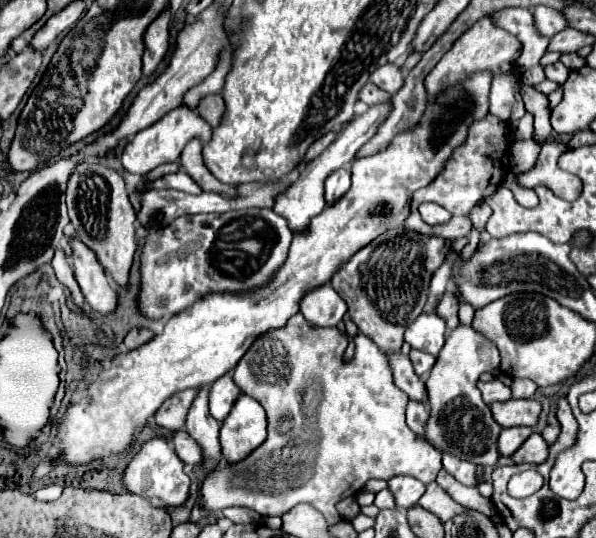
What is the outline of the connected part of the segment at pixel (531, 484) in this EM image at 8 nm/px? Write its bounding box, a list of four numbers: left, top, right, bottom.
[508,471,544,499]

